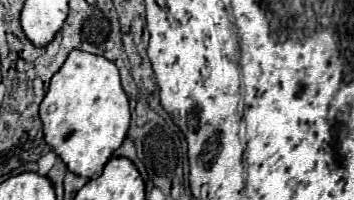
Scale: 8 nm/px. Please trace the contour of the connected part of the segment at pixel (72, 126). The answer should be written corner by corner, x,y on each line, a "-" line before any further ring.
71,50
63,66
53,74
49,90
41,102
39,118
43,122
43,138
57,152
57,156
65,162
65,166
83,178
97,178
103,172
103,166
113,156
113,152
123,144
131,122
129,98
123,92
119,82
117,66
97,54
89,54
83,50

